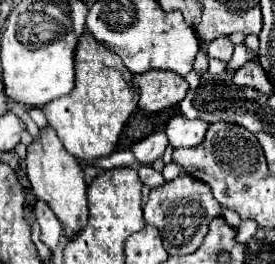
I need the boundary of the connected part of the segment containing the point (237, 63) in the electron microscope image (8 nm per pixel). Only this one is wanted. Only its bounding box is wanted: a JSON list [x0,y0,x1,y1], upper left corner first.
[227,44,253,72]

